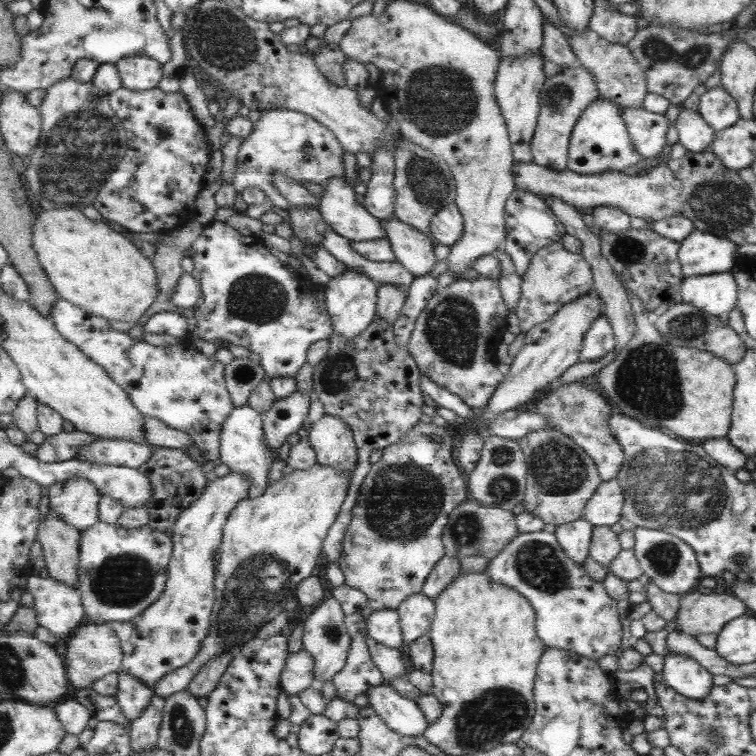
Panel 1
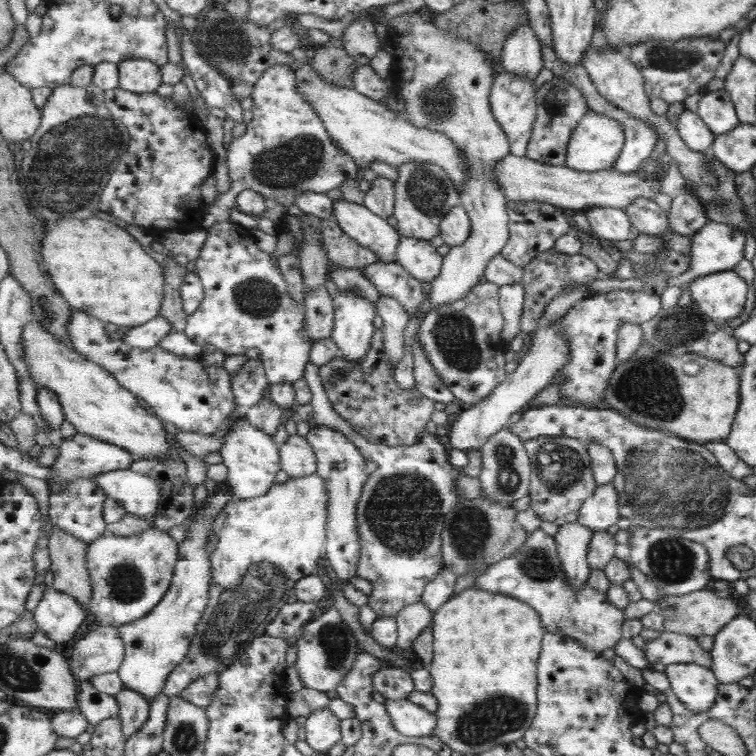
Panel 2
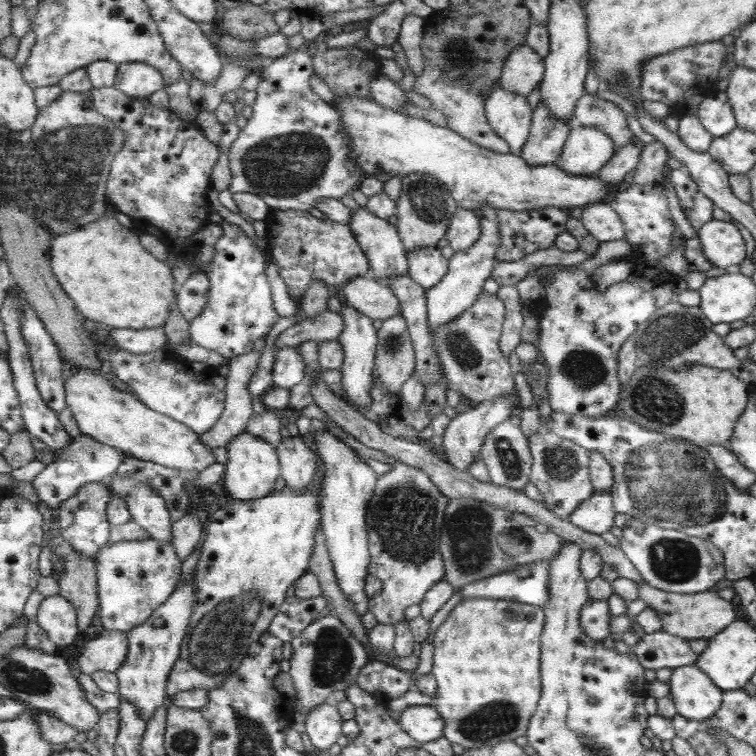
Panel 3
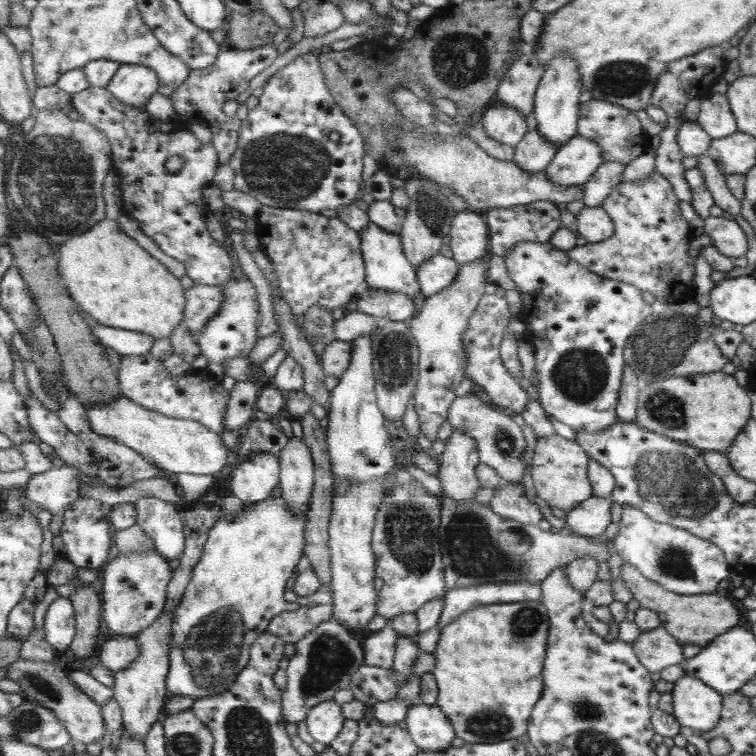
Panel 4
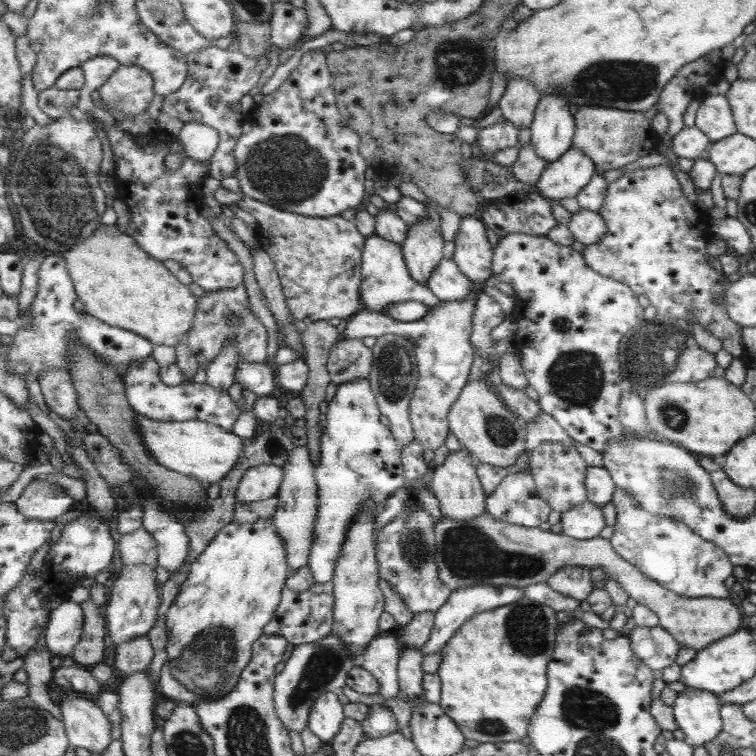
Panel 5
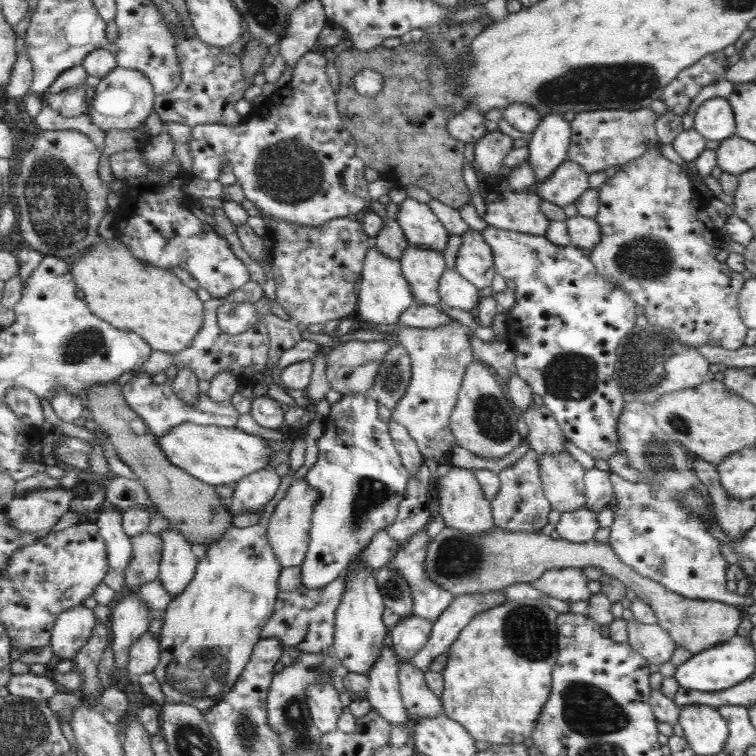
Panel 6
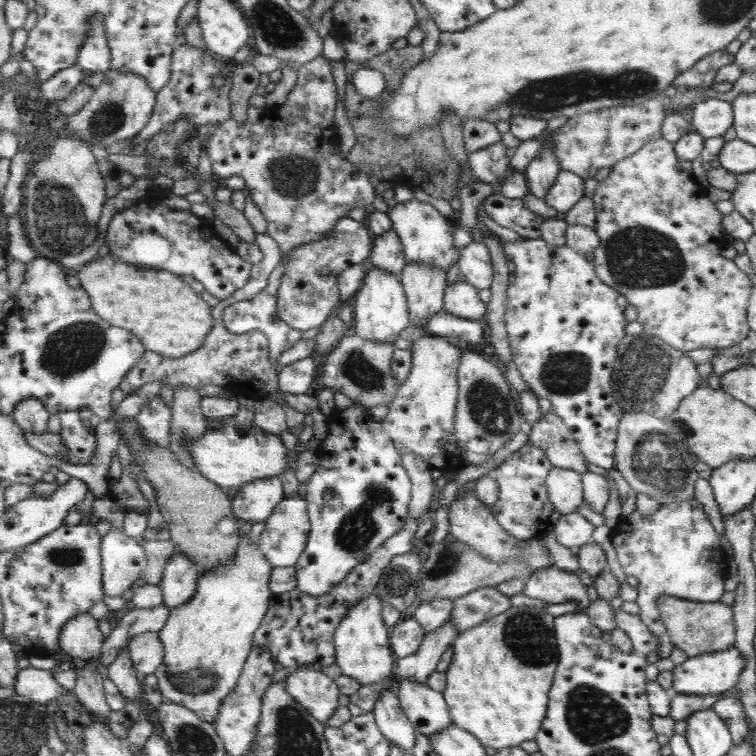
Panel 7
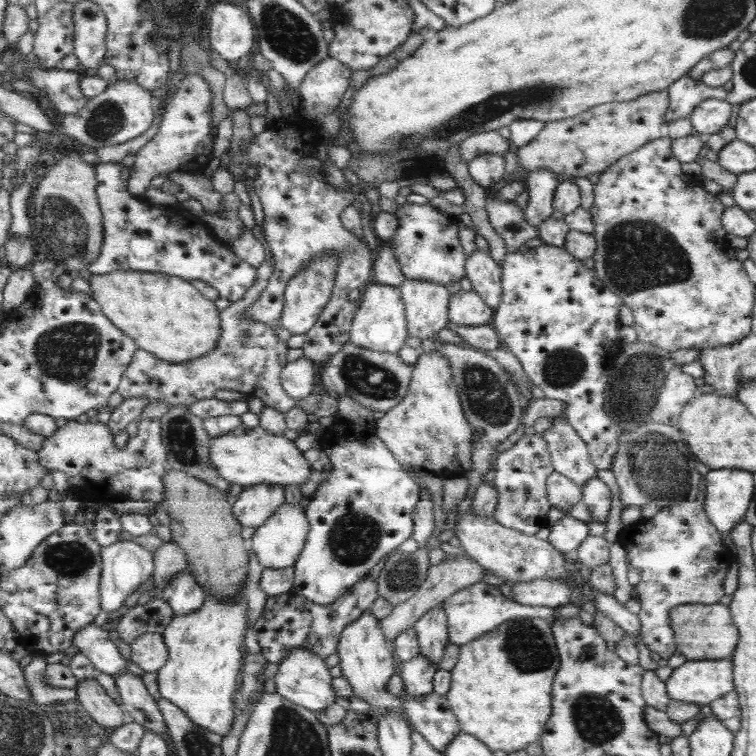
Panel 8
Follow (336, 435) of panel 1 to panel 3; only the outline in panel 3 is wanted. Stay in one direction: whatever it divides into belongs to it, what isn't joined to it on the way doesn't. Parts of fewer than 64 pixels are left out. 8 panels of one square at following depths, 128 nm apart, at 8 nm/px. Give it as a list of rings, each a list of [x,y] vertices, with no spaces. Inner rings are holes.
[[[315,431],[315,443],[319,455],[325,459],[325,480],[321,490],[323,496],[320,498],[322,500],[320,509],[327,548],[341,590],[347,598],[353,600],[356,614],[362,618],[370,612],[370,597],[365,592],[369,565],[372,563],[372,552],[369,550],[368,512],[369,504],[376,495],[380,474],[376,474],[371,466],[361,462],[354,449],[327,431]]]

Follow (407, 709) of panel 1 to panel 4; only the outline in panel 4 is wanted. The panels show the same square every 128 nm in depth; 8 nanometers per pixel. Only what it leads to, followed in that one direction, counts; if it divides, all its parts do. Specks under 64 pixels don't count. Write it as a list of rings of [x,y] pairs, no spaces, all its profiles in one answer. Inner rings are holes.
[[[419,703],[418,705],[411,706],[404,726],[410,732],[410,736],[416,742],[416,746],[426,752],[439,753],[447,751],[452,747],[453,740],[458,738],[451,719],[443,712],[443,709],[438,704],[428,705]]]

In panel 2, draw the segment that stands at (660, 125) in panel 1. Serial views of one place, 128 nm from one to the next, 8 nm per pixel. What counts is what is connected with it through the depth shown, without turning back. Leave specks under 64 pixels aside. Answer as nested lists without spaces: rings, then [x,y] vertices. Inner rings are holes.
[[[540,43],[540,48],[542,65],[545,70],[552,72],[555,77],[561,76],[565,78],[565,80],[567,80],[571,86],[575,86],[575,88],[581,92],[581,96],[585,98],[585,103],[586,106],[589,107],[589,110],[601,113],[603,116],[612,118],[619,123],[622,129],[624,142],[620,148],[617,159],[614,161],[614,164],[611,167],[612,170],[619,172],[620,174],[639,171],[639,165],[650,156],[650,153],[653,151],[653,147],[656,144],[657,138],[652,132],[652,129],[648,125],[645,125],[643,120],[635,120],[635,118],[633,118],[629,112],[625,112],[625,110],[621,110],[621,108],[613,106],[608,100],[605,100],[599,93],[597,93],[595,86],[593,86],[593,83],[589,80],[585,69],[581,65],[563,70],[563,68],[561,68],[561,62],[559,62],[559,58],[557,58],[557,54],[555,54],[552,47]]]

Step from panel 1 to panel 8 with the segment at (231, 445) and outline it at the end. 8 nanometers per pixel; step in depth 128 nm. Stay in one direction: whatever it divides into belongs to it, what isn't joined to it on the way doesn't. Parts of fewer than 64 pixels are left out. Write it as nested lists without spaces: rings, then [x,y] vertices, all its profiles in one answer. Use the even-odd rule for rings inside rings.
[[[255,484],[243,488],[233,505],[233,514],[244,526],[258,529],[285,504],[285,487]]]

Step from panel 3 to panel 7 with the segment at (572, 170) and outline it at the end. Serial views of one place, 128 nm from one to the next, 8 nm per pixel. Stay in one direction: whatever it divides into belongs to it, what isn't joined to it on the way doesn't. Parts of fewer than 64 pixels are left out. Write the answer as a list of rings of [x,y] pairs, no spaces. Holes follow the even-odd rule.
[[[560,170],[544,201],[556,212],[567,213],[583,196],[583,180],[571,172]]]

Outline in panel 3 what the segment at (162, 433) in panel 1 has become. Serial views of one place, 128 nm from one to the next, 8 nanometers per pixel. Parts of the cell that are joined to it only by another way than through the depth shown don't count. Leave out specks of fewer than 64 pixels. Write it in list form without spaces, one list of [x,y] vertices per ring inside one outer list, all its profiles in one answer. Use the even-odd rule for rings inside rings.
[[[254,349],[248,353],[244,352],[241,356],[233,357],[231,362],[229,362],[227,377],[228,398],[224,412],[211,431],[201,434],[203,441],[209,447],[227,446],[235,436],[246,432],[248,422],[254,416],[253,393],[249,389],[249,384],[253,382],[253,376],[259,370],[259,364],[261,364],[261,350]]]

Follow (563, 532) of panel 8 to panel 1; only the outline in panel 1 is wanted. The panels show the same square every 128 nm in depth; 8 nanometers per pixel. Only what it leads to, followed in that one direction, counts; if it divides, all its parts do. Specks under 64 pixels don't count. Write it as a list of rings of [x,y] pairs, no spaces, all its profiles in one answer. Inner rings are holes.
[[[615,478],[601,481],[583,507],[580,518],[592,526],[615,524],[621,518],[623,494]]]

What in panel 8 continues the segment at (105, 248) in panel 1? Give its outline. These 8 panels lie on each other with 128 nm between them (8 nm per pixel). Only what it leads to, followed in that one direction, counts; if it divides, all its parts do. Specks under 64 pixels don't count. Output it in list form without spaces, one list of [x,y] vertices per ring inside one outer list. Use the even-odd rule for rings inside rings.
[[[121,270],[105,275],[91,274],[90,278],[91,295],[100,301],[105,315],[117,325],[117,328],[133,337],[141,349],[152,352],[163,360],[181,363],[205,356],[207,352],[217,348],[217,342],[223,332],[221,311],[219,312],[213,300],[205,298],[193,284],[189,284],[189,281],[164,273],[133,270]]]

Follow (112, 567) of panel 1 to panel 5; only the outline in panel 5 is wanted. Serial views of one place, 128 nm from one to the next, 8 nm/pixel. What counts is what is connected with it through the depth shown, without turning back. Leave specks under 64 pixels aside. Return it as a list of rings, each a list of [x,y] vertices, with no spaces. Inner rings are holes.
[[[143,564],[122,565],[113,581],[109,599],[106,601],[106,621],[109,635],[116,645],[132,642],[147,636],[156,626],[160,613],[160,582],[157,570]]]

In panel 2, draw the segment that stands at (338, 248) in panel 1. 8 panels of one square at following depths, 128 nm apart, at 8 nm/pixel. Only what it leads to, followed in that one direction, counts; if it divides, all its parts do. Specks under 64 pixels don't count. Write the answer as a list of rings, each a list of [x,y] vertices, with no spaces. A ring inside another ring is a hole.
[[[377,262],[365,268],[368,280],[381,291],[381,294],[387,295],[399,300],[410,316],[417,318],[419,308],[425,302],[425,291],[423,283],[414,278],[401,264],[386,264]]]

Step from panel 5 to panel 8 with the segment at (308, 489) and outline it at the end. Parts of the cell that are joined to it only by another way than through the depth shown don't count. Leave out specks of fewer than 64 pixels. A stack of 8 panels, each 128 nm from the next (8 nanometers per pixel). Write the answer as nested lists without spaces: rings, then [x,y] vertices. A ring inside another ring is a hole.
[[[285,502],[269,518],[267,523],[256,529],[252,538],[253,552],[255,552],[257,560],[267,568],[280,569],[294,567],[308,542],[310,530],[311,523],[308,519],[305,503],[289,504]]]

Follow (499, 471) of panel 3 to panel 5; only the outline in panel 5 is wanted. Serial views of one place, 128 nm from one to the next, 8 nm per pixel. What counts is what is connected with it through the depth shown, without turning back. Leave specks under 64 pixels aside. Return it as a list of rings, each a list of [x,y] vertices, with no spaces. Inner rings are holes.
[[[483,378],[469,380],[452,407],[449,415],[451,433],[459,440],[475,463],[508,467],[517,462],[525,450],[525,430],[522,422],[511,410],[505,410],[495,392],[483,382]]]

